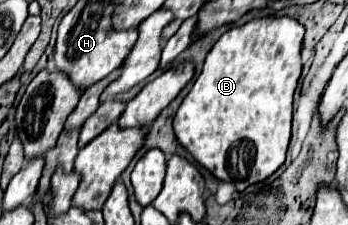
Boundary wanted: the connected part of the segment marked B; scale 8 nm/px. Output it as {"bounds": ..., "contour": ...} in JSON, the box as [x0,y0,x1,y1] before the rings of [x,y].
{"bounds":[173,18,305,192],"contour":[[[257,18],[227,30],[205,58],[203,70],[181,102],[173,130],[177,142],[217,180],[231,182],[237,192],[265,182],[283,162],[291,138],[291,102],[301,76],[301,42],[305,28],[295,18]]]}

